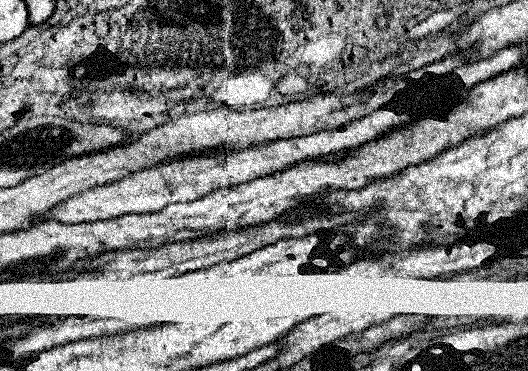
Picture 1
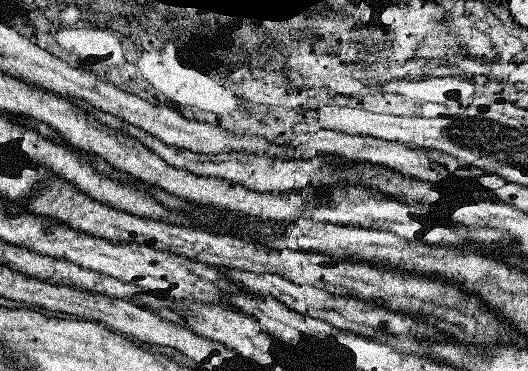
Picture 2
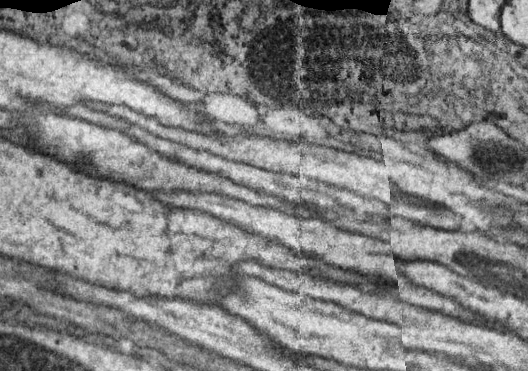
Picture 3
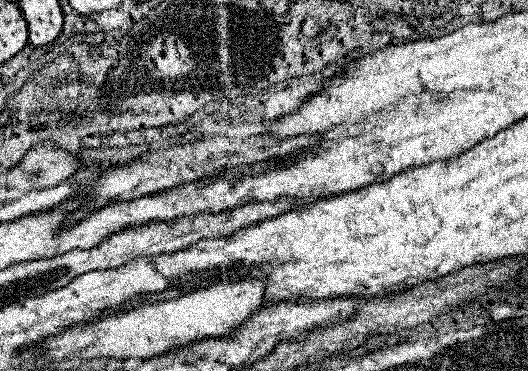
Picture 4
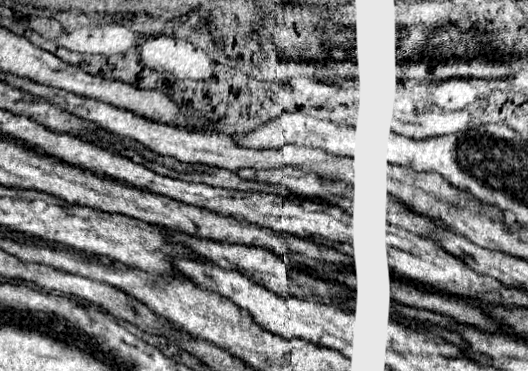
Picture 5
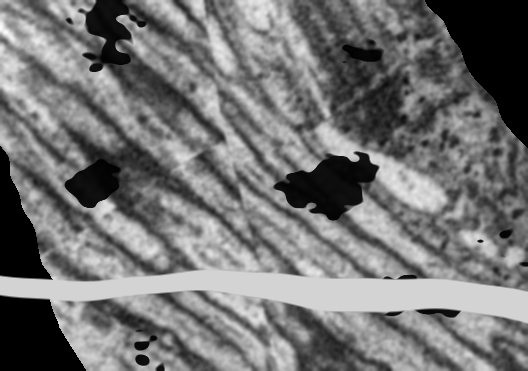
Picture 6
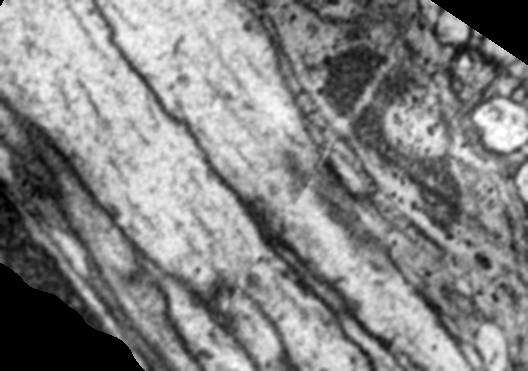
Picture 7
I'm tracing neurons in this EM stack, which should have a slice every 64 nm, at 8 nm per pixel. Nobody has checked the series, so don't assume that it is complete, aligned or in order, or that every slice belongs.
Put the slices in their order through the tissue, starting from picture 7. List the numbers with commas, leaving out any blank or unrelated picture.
7, 4, 3, 1, 6, 2, 5

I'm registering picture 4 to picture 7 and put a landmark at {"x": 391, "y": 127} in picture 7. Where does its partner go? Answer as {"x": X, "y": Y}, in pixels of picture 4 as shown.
{"x": 185, "y": 65}

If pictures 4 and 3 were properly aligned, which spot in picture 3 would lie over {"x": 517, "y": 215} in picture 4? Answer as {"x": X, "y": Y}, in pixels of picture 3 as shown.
{"x": 3, "y": 221}

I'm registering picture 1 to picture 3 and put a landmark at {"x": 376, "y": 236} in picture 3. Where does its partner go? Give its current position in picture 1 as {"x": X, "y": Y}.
{"x": 150, "y": 206}

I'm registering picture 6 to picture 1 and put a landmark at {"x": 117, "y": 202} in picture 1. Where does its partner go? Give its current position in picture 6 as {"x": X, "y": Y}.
{"x": 154, "y": 53}

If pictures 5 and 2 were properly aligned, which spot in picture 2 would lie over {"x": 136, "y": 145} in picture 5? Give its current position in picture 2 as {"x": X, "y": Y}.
{"x": 154, "y": 161}

